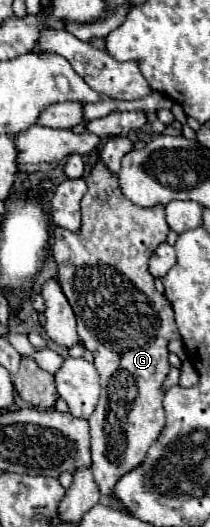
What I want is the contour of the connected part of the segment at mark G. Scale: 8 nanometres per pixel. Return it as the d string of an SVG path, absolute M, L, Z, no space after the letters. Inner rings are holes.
M97 160L87 178L87 192L81 200L81 216L83 222L79 232L55 230L53 256L57 260L61 288L77 316L79 338L83 346L93 352L95 368L101 376L101 398L89 418L91 460L93 476L101 494L111 496L115 482L143 462L149 446L159 438L165 426L163 382L171 368L167 362L167 344L179 338L179 330L169 300L155 290L153 276L149 274L149 258L153 250L165 242L169 226L165 222L165 206L133 206L133 202L121 194L117 174L113 174L103 160Z

